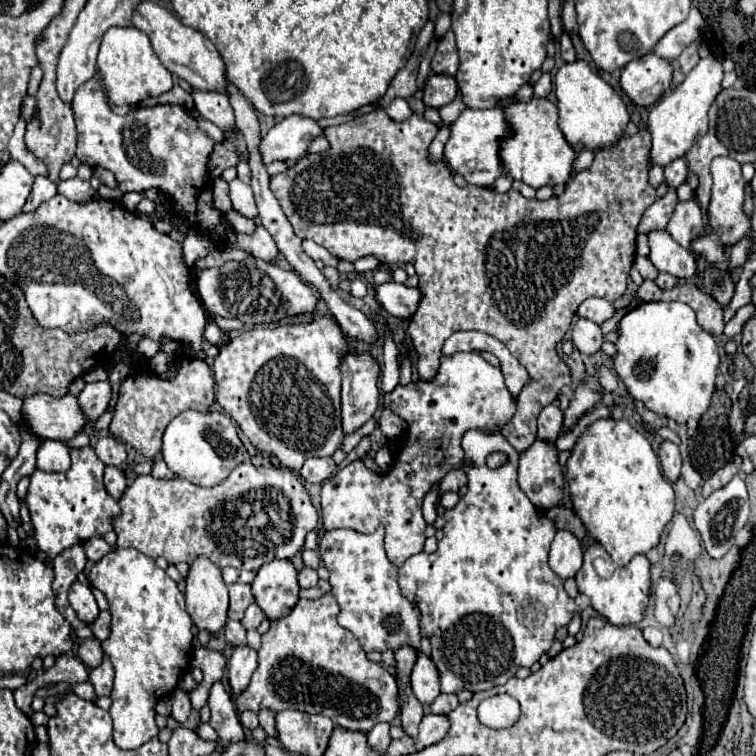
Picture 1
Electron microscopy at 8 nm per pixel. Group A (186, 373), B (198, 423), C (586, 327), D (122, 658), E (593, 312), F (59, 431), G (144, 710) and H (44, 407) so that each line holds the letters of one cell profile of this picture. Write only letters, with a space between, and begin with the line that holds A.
A
B
C
D G
E
F H

